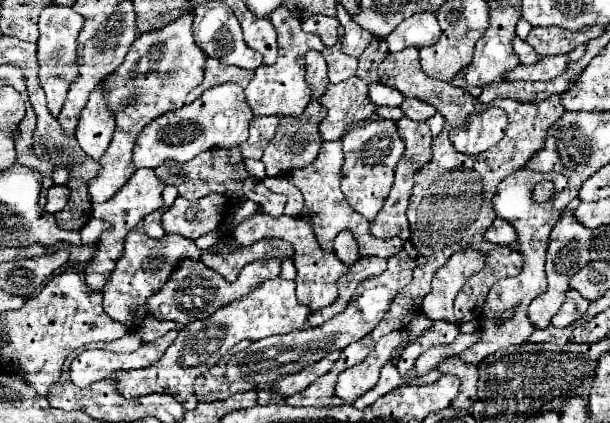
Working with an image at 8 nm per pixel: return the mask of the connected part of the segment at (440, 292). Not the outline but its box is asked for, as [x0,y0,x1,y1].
[422,249,484,323]

